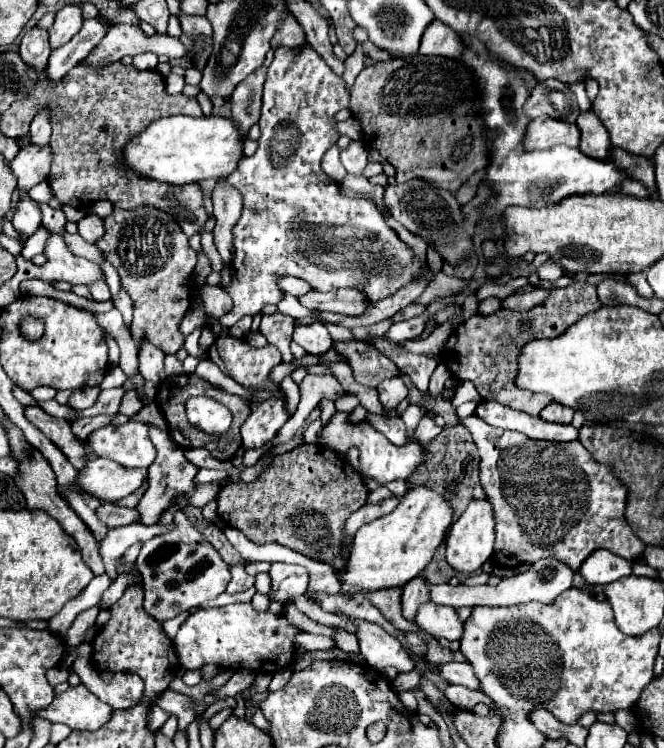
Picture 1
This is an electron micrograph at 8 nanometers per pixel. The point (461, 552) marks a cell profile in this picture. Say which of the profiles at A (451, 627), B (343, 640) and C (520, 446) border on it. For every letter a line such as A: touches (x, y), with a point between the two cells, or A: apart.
A: apart
B: apart
C: touches (494, 525)

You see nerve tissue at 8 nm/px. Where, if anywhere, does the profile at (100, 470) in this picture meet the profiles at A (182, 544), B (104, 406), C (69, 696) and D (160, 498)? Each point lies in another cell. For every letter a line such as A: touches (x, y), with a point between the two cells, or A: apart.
A: apart
B: apart
C: apart
D: touches (148, 476)

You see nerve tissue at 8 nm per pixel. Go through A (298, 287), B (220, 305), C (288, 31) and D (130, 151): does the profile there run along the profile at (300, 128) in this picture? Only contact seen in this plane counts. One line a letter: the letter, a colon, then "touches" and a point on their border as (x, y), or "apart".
A: touches (297, 278)
B: touches (231, 300)
C: touches (290, 49)
D: touches (236, 168)

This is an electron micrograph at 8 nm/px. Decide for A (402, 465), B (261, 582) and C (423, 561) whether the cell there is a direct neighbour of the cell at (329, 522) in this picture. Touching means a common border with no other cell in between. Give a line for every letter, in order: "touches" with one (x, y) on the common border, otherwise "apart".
A: touches (333, 449)
B: apart
C: touches (348, 556)

